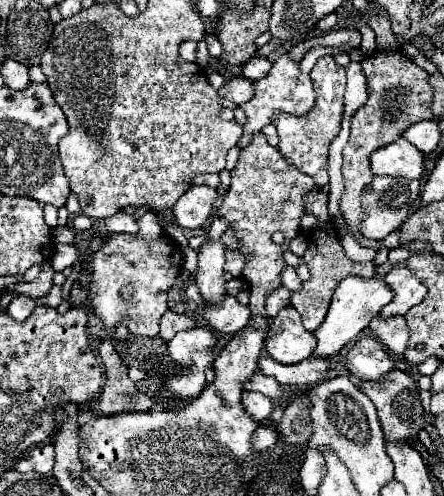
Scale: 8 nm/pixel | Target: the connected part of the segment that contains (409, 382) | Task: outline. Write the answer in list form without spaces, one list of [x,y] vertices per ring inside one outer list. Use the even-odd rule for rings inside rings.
[[[394,368],[394,370],[390,370],[390,374],[382,376],[380,380],[360,382],[358,388],[374,402],[382,430],[386,434],[386,442],[402,442],[408,446],[416,444],[418,432],[422,432],[426,426],[426,418],[424,418],[424,408],[422,408],[422,400],[420,400],[420,390],[410,374]]]

